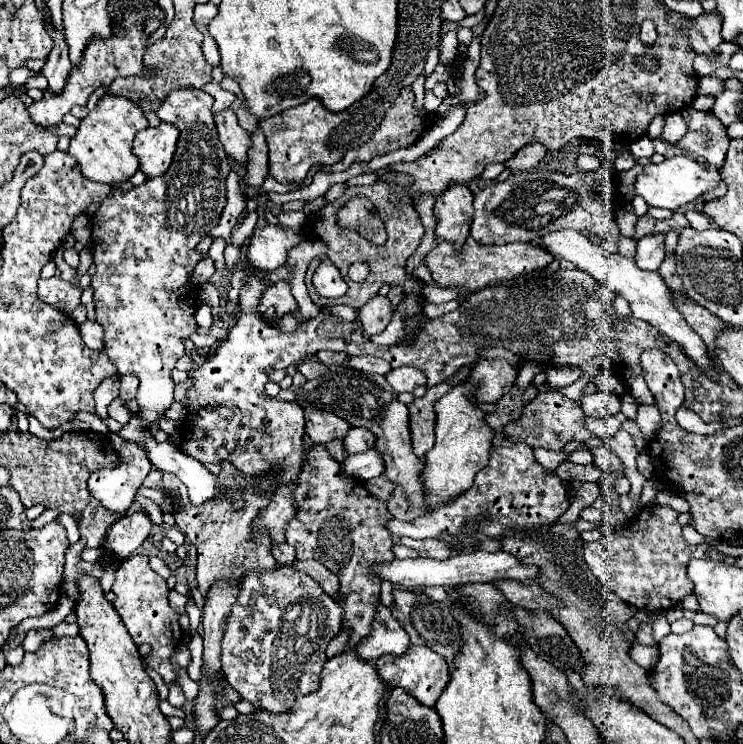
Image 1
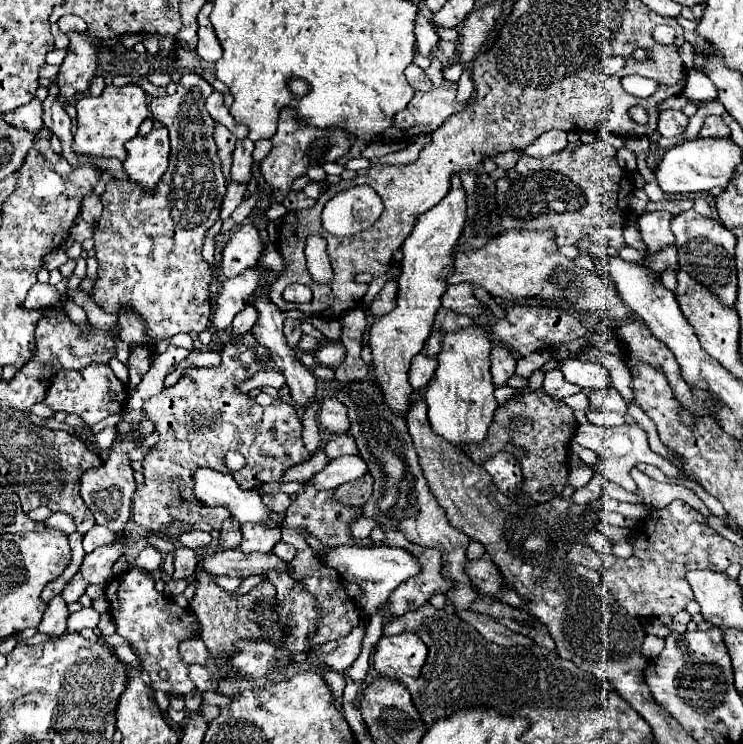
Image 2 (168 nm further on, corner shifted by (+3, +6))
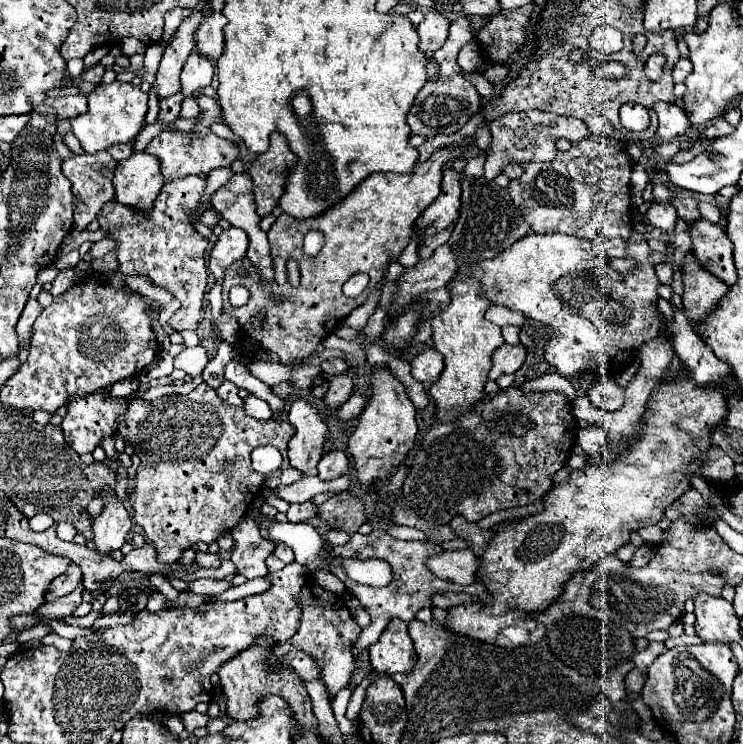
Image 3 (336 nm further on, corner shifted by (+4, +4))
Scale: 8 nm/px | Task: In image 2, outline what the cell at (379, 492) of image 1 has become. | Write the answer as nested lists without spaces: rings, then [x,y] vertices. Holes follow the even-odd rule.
[[[364,474],[362,478],[358,478],[356,482],[348,482],[344,486],[338,486],[336,488],[336,498],[342,502],[342,504],[348,504],[348,506],[354,506],[354,508],[360,508],[368,502],[368,498],[372,496],[372,476],[370,474]]]

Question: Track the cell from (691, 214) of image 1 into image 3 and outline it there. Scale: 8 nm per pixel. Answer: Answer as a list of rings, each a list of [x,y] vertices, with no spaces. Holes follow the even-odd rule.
[[[699,202],[699,212],[705,220],[711,220],[713,224],[721,222],[721,210],[717,206],[713,206],[711,202]]]

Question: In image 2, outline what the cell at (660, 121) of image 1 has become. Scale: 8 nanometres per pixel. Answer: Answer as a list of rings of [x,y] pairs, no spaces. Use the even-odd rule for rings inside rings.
[[[683,95],[673,96],[658,105],[658,112],[660,113],[663,110],[668,110],[668,109],[681,110],[688,103],[691,103],[696,107],[698,107],[700,104],[700,101],[690,100],[684,97]]]

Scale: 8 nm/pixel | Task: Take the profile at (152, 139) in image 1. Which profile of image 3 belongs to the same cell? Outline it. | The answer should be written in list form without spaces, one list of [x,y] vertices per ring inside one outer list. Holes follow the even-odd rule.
[[[147,152],[131,154],[127,160],[117,162],[113,186],[115,186],[115,200],[119,204],[129,206],[133,210],[151,210],[155,204],[155,198],[159,196],[159,192],[163,188],[163,176],[159,172],[159,160]]]

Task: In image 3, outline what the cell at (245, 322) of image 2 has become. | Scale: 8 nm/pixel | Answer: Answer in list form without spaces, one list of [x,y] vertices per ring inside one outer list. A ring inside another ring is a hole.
[[[221,344],[219,346],[217,356],[213,360],[209,360],[209,364],[205,366],[205,370],[201,374],[203,382],[207,382],[213,388],[219,388],[223,384],[223,380],[225,380],[223,378],[223,368],[231,360],[231,352],[233,352],[233,348],[227,348],[227,344]]]

